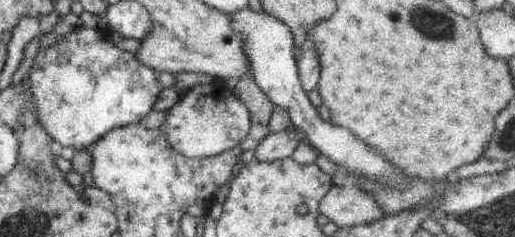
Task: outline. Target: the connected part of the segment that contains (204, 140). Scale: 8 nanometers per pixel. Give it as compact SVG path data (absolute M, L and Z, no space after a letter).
M212 82L206 85L195 85L182 93L178 103L174 104L165 124L160 127L164 132L169 146L178 150L187 158L203 158L221 154L238 144L249 134L250 114L248 108L222 82Z

